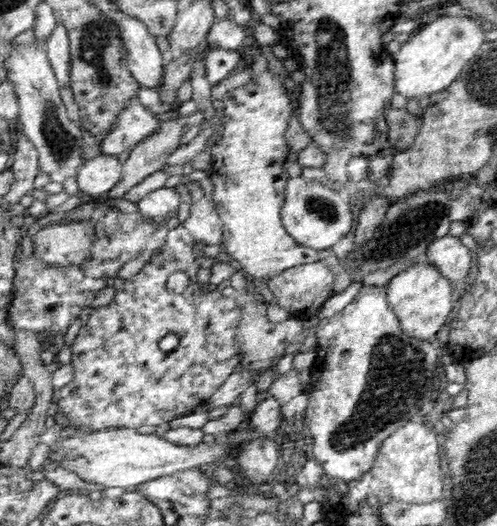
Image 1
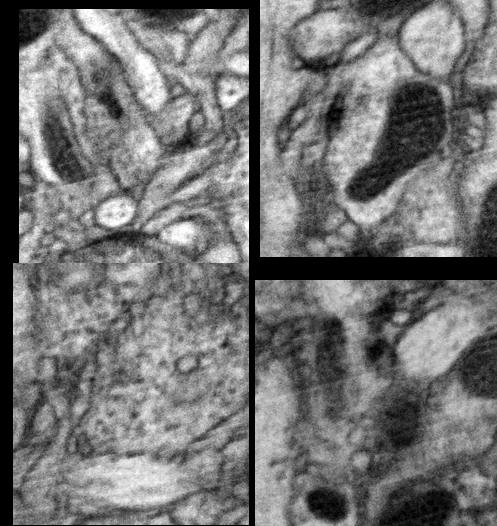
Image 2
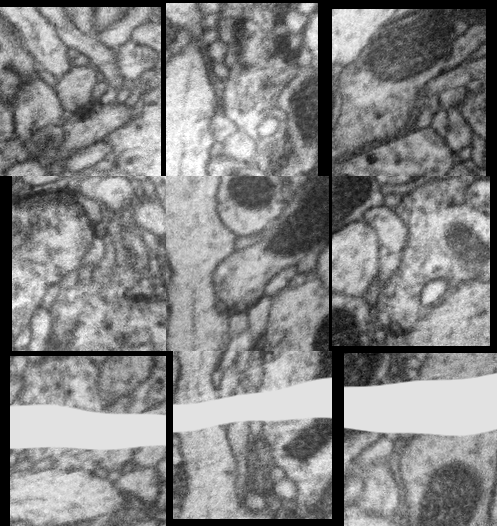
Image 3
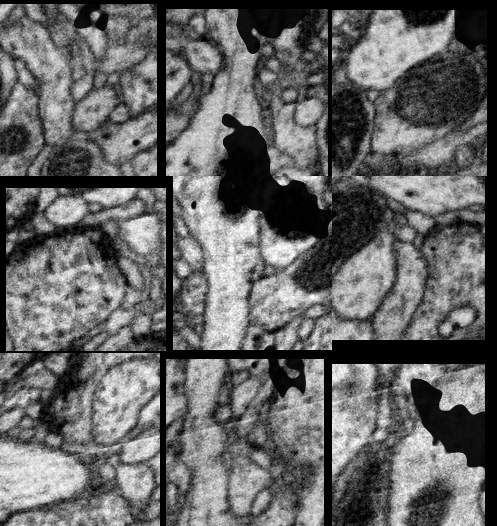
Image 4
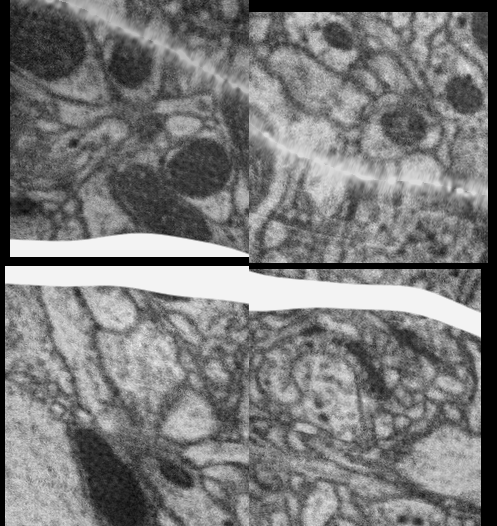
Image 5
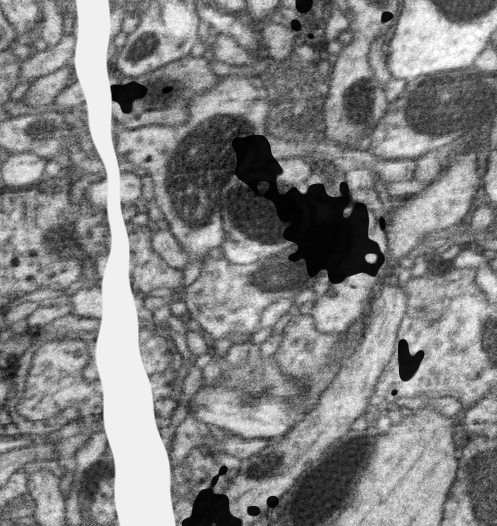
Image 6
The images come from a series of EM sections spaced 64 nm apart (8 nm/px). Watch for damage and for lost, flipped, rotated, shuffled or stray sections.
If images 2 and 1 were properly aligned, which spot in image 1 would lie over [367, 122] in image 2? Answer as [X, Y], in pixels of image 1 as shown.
[349, 377]

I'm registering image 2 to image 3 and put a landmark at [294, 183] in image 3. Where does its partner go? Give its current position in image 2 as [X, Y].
[372, 498]

